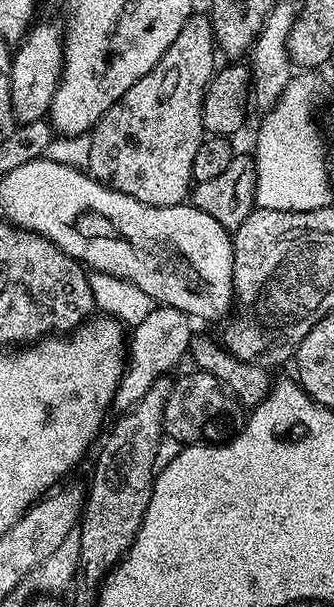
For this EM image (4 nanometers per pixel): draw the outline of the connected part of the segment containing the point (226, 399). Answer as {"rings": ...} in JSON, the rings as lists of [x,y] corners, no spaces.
{"rings":[[[190,369],[187,375],[182,375],[178,380],[176,378],[173,380],[164,405],[164,431],[169,438],[175,439],[177,443],[183,445],[193,445],[195,443],[217,445],[225,443],[238,434],[243,423],[244,408],[242,404],[230,394],[227,387],[212,373]]]}

